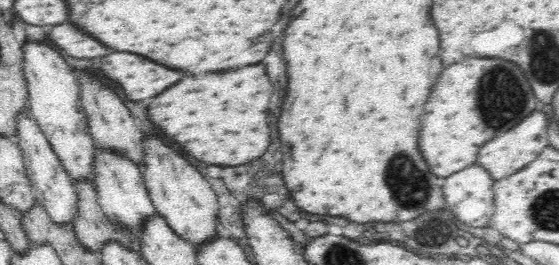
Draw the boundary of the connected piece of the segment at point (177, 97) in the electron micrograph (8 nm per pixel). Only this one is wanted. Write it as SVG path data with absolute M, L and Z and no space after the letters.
M263 63L245 65L235 71L197 73L187 75L167 93L149 99L149 113L153 123L191 157L211 165L241 165L259 159L269 149L271 127L267 113L275 89Z

